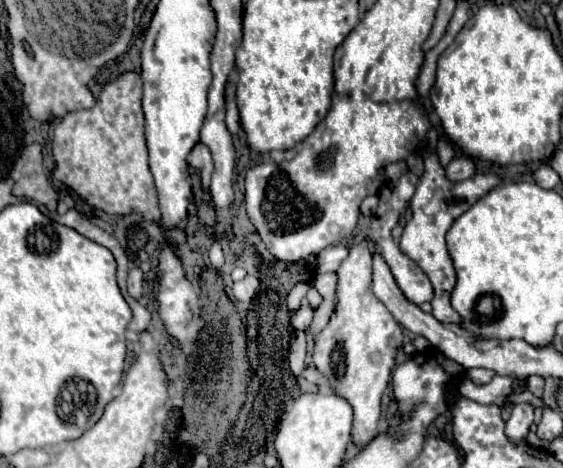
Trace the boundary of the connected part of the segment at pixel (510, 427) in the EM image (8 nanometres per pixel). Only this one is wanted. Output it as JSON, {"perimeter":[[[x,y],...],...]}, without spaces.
{"perimeter":[[[514,405],[512,415],[506,421],[508,439],[512,443],[524,443],[532,423],[534,423],[534,407],[532,405]]]}

